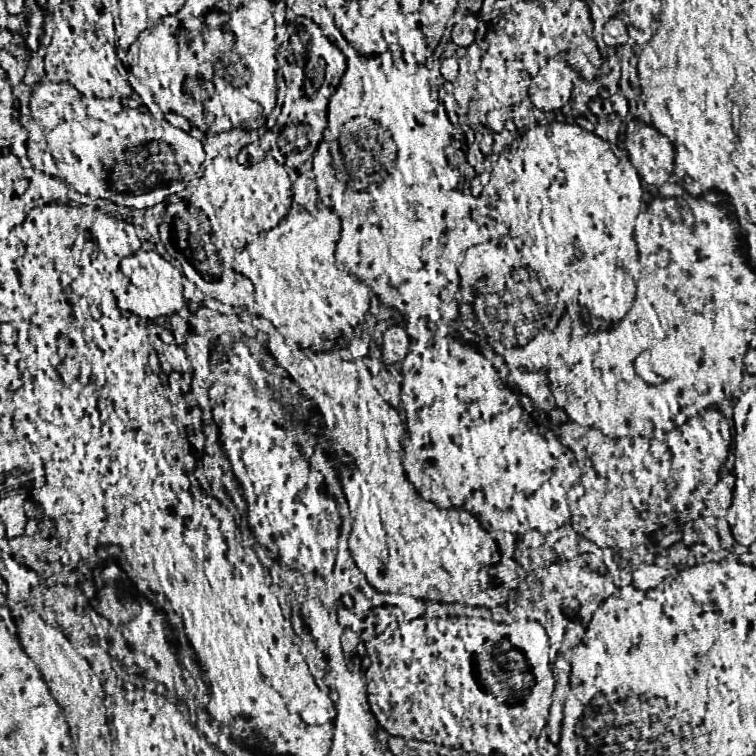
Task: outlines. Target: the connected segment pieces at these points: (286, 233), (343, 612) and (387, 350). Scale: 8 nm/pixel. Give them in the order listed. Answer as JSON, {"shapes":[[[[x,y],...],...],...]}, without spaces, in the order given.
{"shapes":[[[[317,198],[306,204],[298,204],[293,200],[290,210],[276,226],[252,236],[252,240],[232,260],[234,272],[246,276],[254,286],[256,314],[268,318],[288,342],[300,348],[316,347],[322,350],[322,338],[340,332],[352,332],[354,328],[358,328],[362,316],[370,308],[370,298],[372,298],[370,288],[356,276],[336,266],[334,248],[338,238],[340,238],[340,216],[332,206],[318,202]]],[[[342,606],[340,612],[338,612],[338,618],[340,618],[340,624],[346,628],[352,628],[353,631],[359,632],[361,628],[361,619],[356,616],[354,610]]],[[[392,324],[384,332],[382,358],[386,364],[400,364],[408,354],[408,336],[400,324]]]]}

